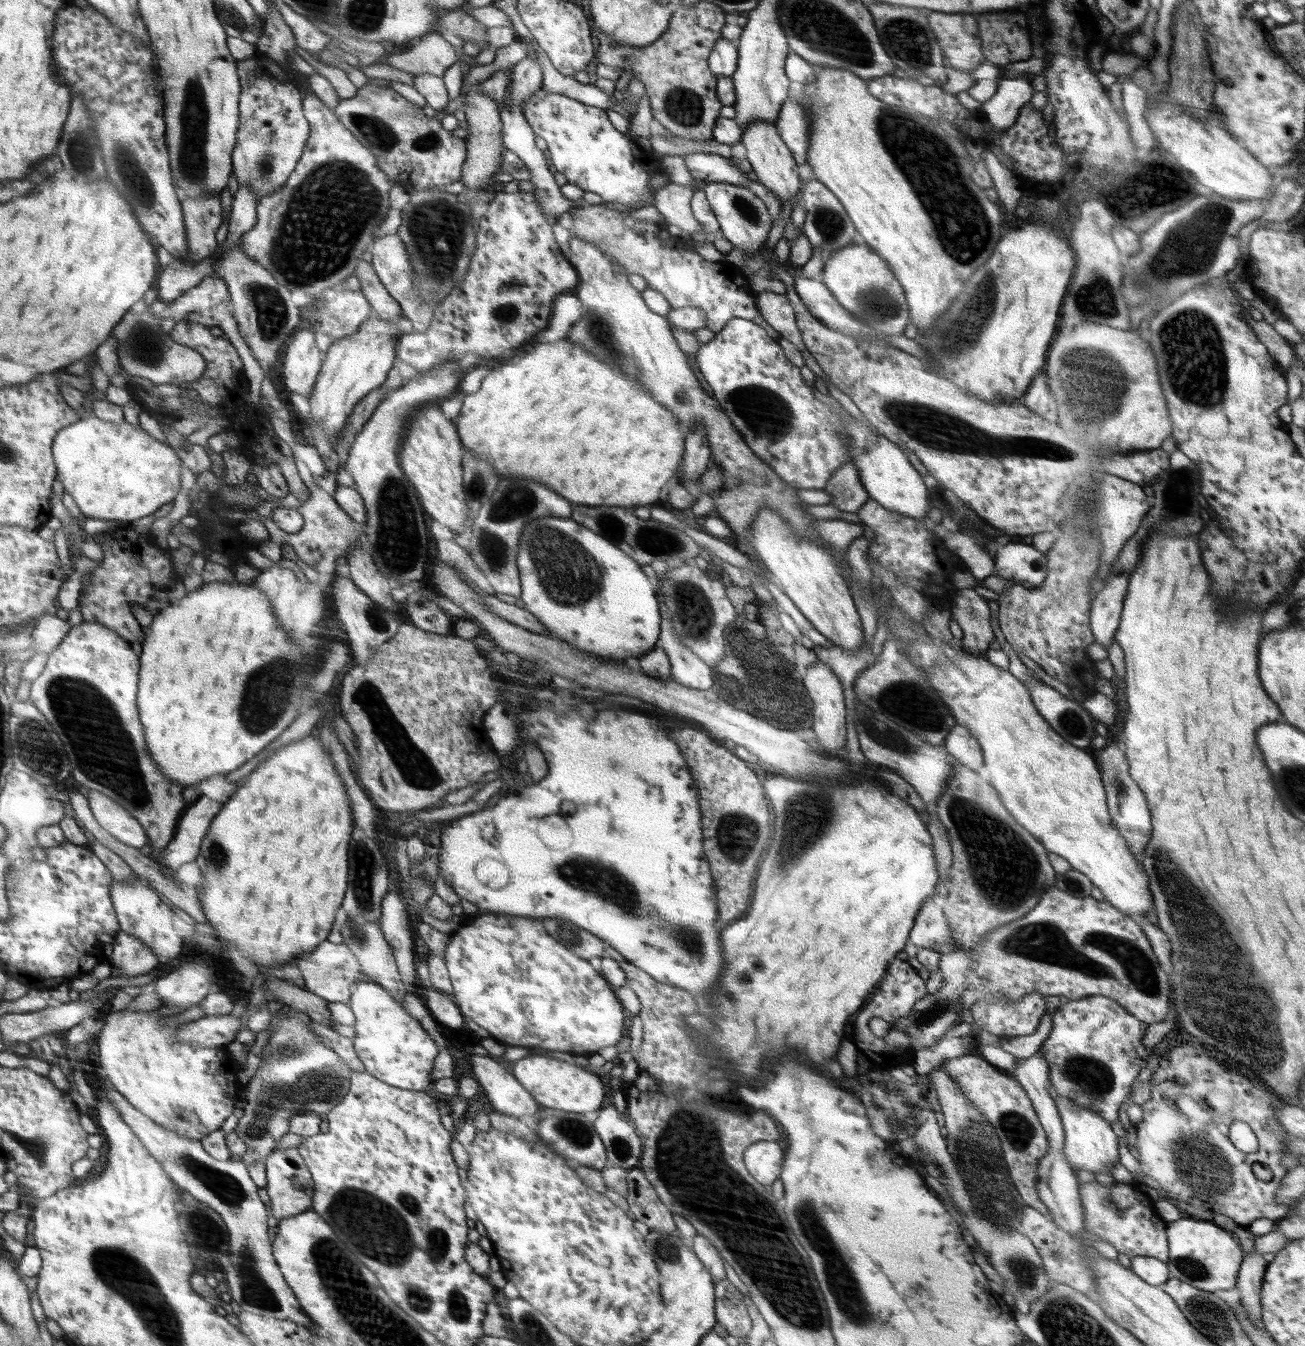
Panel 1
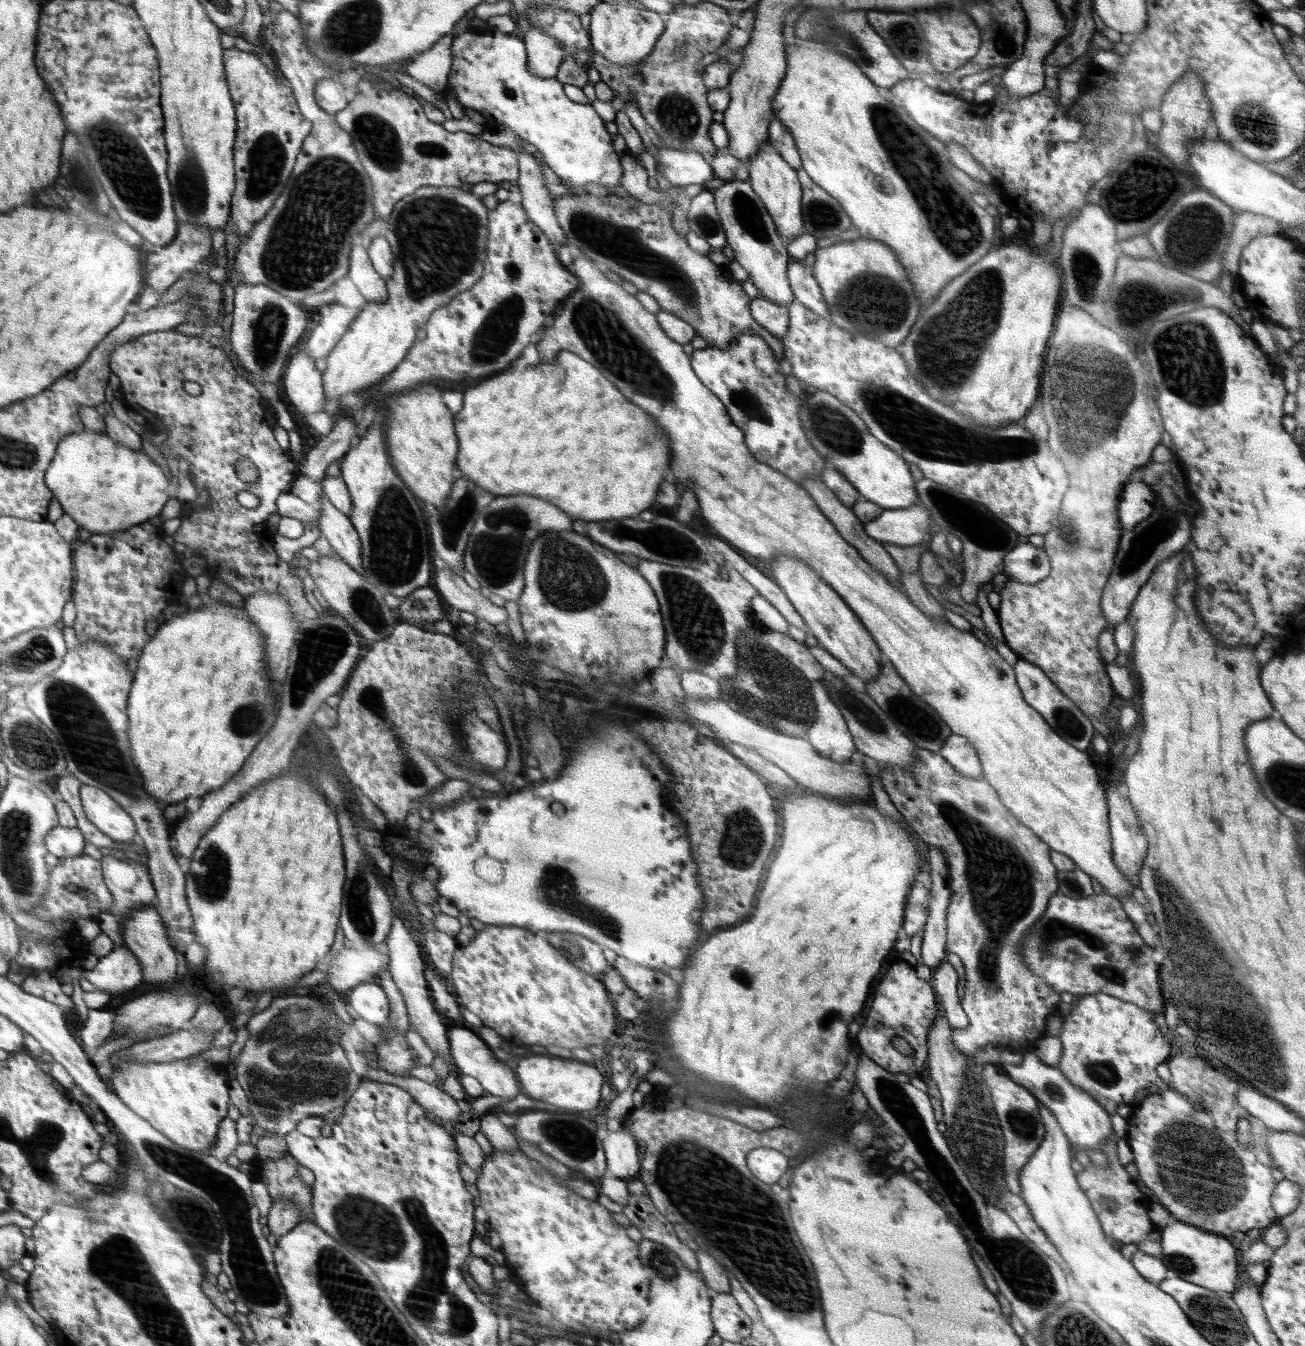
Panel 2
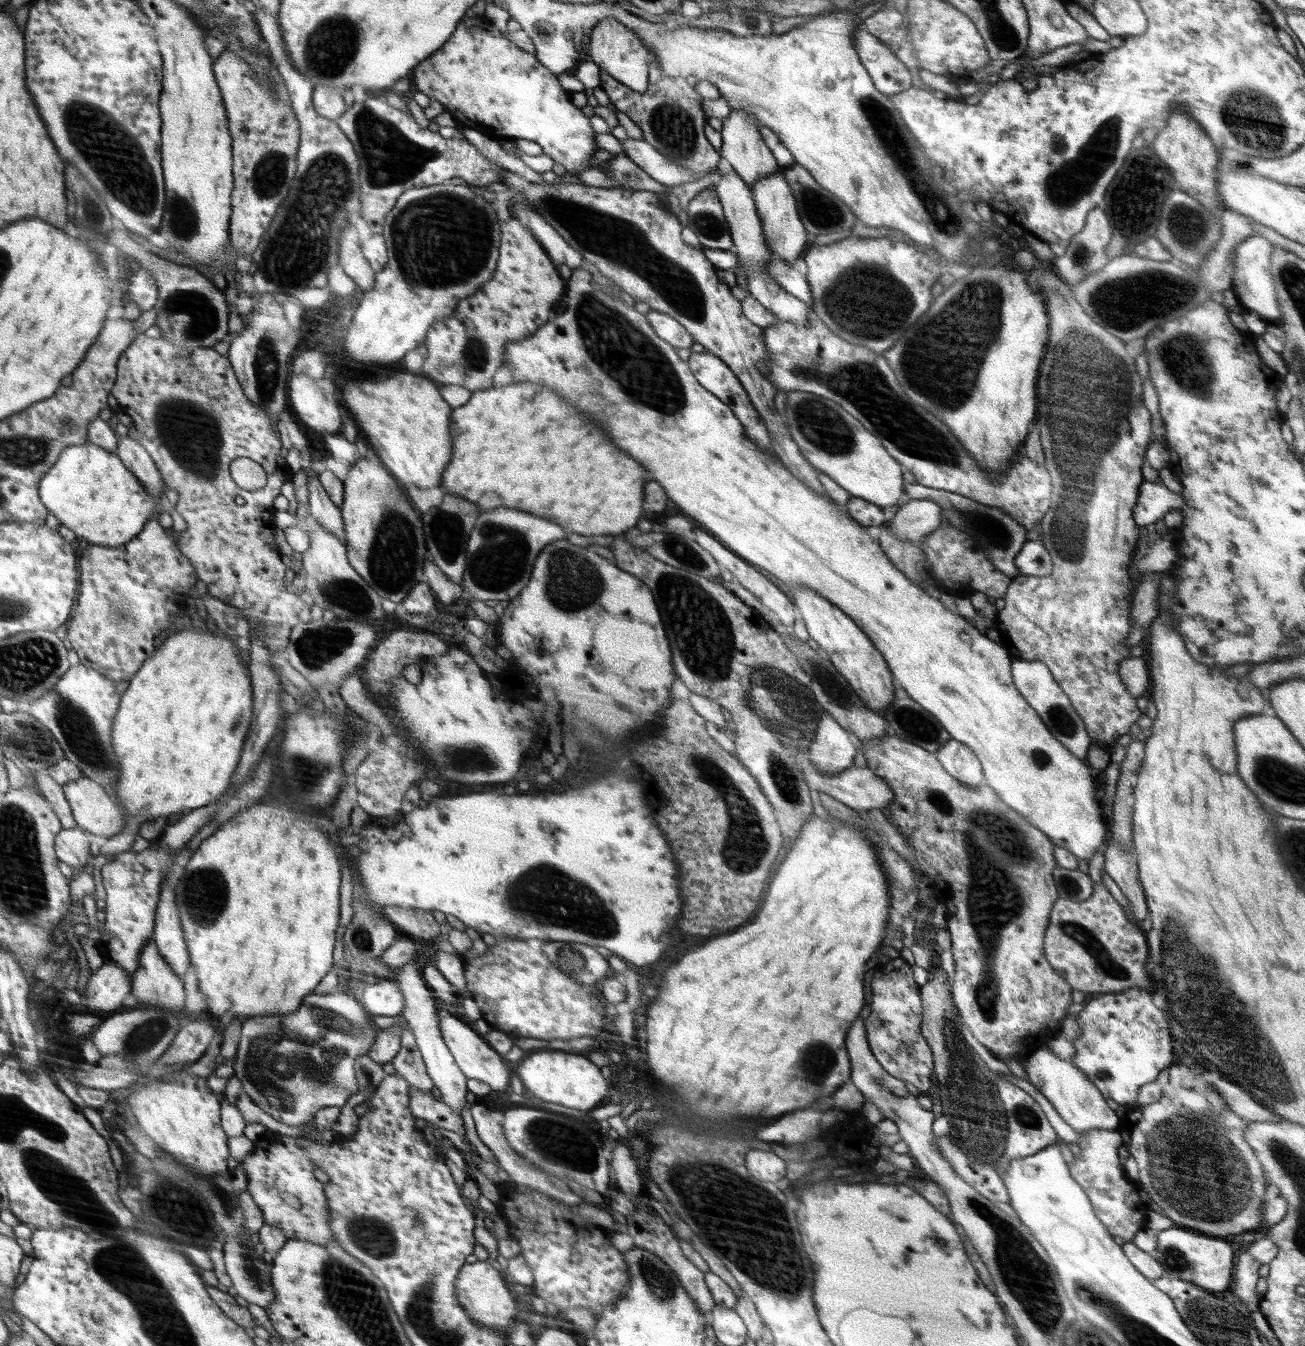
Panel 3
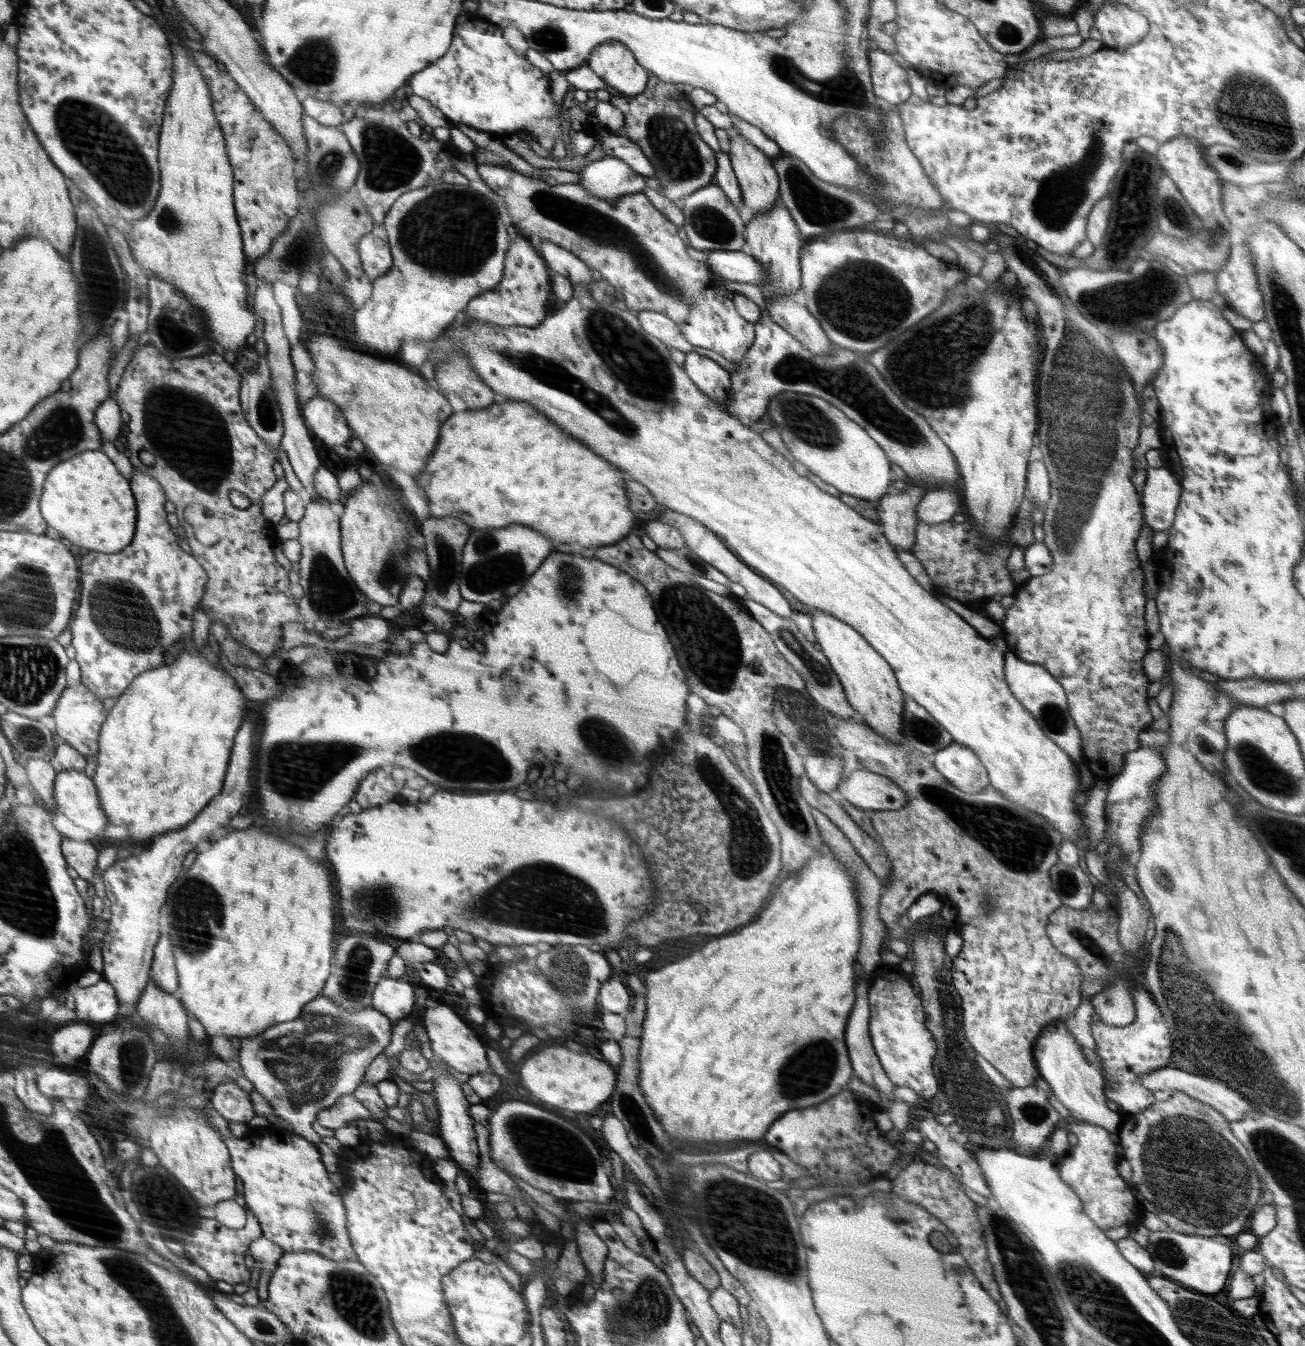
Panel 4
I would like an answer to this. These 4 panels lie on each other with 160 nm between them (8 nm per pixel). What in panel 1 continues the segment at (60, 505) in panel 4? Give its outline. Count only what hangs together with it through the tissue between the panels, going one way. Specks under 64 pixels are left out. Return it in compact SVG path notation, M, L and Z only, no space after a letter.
M90 414L90 416L79 420L76 424L70 424L69 427L63 428L53 440L51 453L53 454L53 460L56 462L56 475L59 477L60 482L62 482L65 492L74 499L80 512L82 512L82 514L87 518L115 520L130 524L132 521L148 516L148 514L152 514L152 512L156 512L160 506L164 506L166 502L170 502L172 498L176 496L178 488L180 488L180 460L178 460L176 452L172 450L171 446L166 446L166 443L162 443L162 441L150 437L144 429L141 427L134 427L134 425L128 423L128 421L116 424L109 420L100 420L94 414Z

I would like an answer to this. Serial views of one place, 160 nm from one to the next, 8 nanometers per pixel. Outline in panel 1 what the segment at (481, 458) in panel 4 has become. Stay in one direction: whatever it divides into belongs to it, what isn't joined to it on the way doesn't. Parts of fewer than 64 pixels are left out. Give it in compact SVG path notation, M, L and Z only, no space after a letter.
M562 338L556 342L544 344L531 344L526 352L516 352L508 360L504 360L502 366L494 368L482 380L480 388L474 394L466 395L456 423L457 431L460 433L464 450L469 450L474 456L480 456L482 460L488 460L494 466L494 472L498 476L522 476L530 478L534 482L540 482L566 500L574 504L586 504L586 506L652 506L652 502L658 500L658 494L662 486L676 474L678 464L682 462L684 452L684 436L689 432L688 428L680 428L678 419L673 412L662 406L653 396L640 384L626 378L623 372L614 372L606 364L598 360L599 356L592 356L586 350L582 350L576 342L570 342Z

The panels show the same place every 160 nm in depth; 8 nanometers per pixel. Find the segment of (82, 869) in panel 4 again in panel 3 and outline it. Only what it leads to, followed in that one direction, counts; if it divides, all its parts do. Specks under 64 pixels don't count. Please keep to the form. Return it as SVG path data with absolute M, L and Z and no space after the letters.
M81 827L63 828L55 839L55 852L62 862L68 866L83 868L91 862L90 838Z

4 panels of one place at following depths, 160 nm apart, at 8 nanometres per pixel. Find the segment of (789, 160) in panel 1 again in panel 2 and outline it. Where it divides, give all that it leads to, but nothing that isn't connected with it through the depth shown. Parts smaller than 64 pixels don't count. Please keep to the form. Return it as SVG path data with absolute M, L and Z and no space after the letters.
M765 142L756 156L748 163L749 184L754 193L762 200L768 214L772 217L775 229L779 236L788 240L794 240L800 234L803 227L802 222L802 186L797 179L797 170L792 168L769 143Z

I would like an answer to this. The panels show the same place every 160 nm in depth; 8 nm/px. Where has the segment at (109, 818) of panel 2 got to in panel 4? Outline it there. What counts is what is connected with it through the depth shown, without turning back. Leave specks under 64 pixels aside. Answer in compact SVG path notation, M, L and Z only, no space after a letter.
M84 771L57 772L53 797L60 811L76 826L91 833L101 833L108 825L102 811L97 785Z

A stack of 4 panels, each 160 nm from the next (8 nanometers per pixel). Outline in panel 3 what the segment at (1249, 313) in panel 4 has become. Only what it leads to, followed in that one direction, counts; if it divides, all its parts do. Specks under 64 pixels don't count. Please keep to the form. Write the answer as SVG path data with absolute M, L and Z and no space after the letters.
M1254 234L1243 240L1235 252L1234 278L1231 289L1237 295L1241 307L1247 312L1257 312L1267 321L1274 323L1280 316L1278 301L1276 300L1276 289L1269 271L1270 257L1274 250L1274 245L1262 235Z

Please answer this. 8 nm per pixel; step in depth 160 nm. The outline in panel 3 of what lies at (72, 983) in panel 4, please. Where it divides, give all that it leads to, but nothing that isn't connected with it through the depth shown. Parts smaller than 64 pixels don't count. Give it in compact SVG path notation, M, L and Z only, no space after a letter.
M104 961L104 964L91 975L86 988L81 990L82 1003L92 1011L109 1013L110 1010L120 1010L124 996L130 994L130 982L125 969L120 964Z

